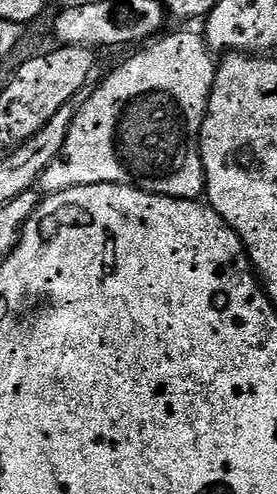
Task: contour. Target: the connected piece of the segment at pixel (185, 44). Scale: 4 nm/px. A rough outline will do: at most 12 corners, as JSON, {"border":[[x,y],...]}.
{"border":[[200,33],[140,47],[88,95],[44,193],[204,195],[217,64]]}

